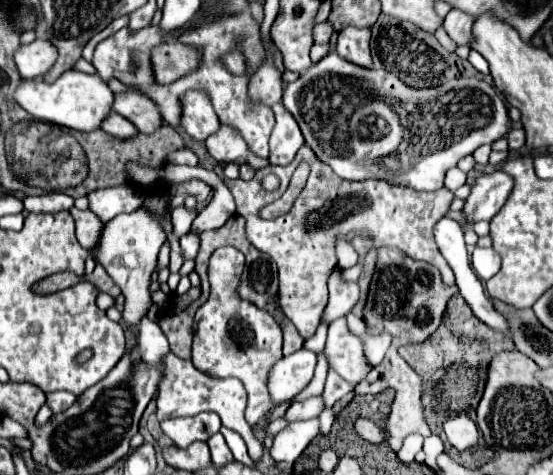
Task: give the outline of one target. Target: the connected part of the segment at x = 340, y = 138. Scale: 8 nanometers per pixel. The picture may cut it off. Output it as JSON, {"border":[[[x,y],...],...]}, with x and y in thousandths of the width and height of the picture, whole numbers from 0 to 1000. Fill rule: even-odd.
{"border":[[[608,107],[593,112],[586,124],[579,124],[575,133],[568,133],[564,141],[557,141],[532,175],[517,175],[514,179],[514,204],[510,204],[514,225],[528,238],[528,246],[535,251],[535,259],[546,272],[546,284],[553,293],[553,301],[561,305],[561,314],[575,326],[579,339],[586,339],[590,347],[600,352],[600,360],[626,381],[658,381],[658,377],[694,377],[709,389],[727,389],[727,394],[745,394],[752,402],[788,402],[803,389],[803,368],[810,356],[825,352],[825,343],[857,322],[857,314],[864,314],[875,301],[890,301],[904,288],[911,288],[922,276],[922,251],[919,251],[919,234],[911,213],[901,204],[901,196],[893,192],[893,183],[886,183],[879,171],[868,166],[843,166],[843,162],[828,162],[817,171],[807,171],[792,183],[770,183],[770,187],[752,187],[738,175],[731,175],[723,166],[723,158],[709,154],[709,149],[694,149],[694,145],[665,145],[665,141],[651,141],[637,128],[618,124]]]}

